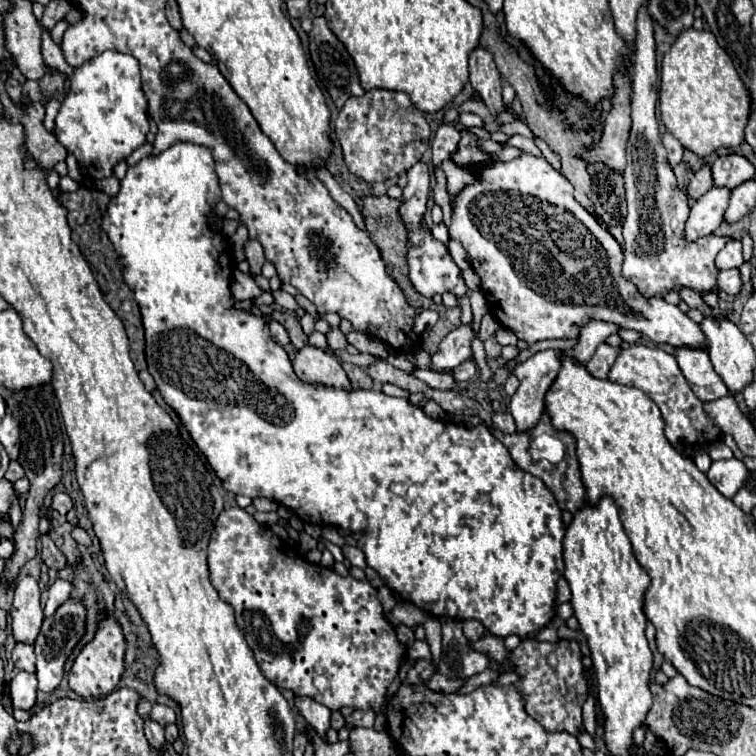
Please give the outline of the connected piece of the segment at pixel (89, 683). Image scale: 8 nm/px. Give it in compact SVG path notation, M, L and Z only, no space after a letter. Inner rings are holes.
M103 607L103 617L97 625L93 639L87 645L83 645L81 653L73 661L73 667L69 671L69 687L85 699L103 697L113 689L117 689L123 673L125 673L125 637L117 619Z

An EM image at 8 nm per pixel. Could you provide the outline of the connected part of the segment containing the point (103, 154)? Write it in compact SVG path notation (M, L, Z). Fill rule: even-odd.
M103 51L95 55L93 59L85 61L81 67L75 67L73 75L69 79L69 91L63 97L61 109L55 117L55 137L57 141L71 153L75 155L81 175L91 179L91 171L101 171L103 177L111 177L113 169L117 163L125 161L135 149L145 145L147 133L149 133L149 105L143 93L143 83L141 83L141 71L139 71L139 61L121 51Z

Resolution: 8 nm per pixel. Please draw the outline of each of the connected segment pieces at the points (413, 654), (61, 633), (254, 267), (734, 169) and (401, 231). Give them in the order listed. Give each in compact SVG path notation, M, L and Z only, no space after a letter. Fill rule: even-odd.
M425 640L415 641L411 648L407 650L406 657L414 660L417 659L432 660L430 648Z
M63 603L53 617L47 617L43 621L41 633L35 639L35 655L37 655L37 679L39 679L39 691L53 693L63 677L63 665L71 653L71 649L77 645L77 641L85 633L85 609L77 603Z
M249 241L245 247L245 255L247 255L247 263L249 263L249 273L255 277L261 273L261 267L265 263L265 255L261 245L257 245L257 241Z
M741 155L717 157L711 171L713 171L713 185L715 187L727 187L731 191L755 177L753 165Z
M383 195L383 197L365 197L363 201L359 201L359 207L361 207L363 217L367 219L365 223L367 223L369 235L371 235L371 239L375 241L375 245L379 247L381 257L385 259L385 265L387 265L387 269L389 269L389 275L399 283L399 287L403 289L407 301L409 301L411 305L415 305L415 307L437 309L435 301L431 301L431 299L419 295L419 293L415 291L411 279L409 279L409 267L407 267L407 249L409 249L409 247L407 247L407 243L409 243L407 237L409 237L409 229L407 229L407 225L403 223L403 219L401 219L401 215L399 215L401 201L399 201L399 199L391 199L391 197L387 197L387 195Z

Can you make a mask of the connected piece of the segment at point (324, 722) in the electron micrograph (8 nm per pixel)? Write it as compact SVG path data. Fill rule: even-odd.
M297 697L295 705L297 705L299 713L305 717L305 721L321 735L323 741L327 741L331 711L325 705L321 705L321 703L317 703L317 701L309 699L309 697Z

